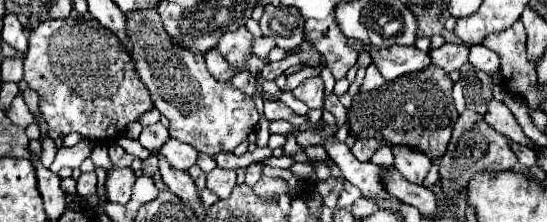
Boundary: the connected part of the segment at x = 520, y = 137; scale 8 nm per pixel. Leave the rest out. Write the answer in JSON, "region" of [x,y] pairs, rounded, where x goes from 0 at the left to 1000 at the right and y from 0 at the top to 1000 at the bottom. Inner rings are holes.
{"region":[[[896,450],[896,459],[892,459],[892,505],[888,505],[885,541],[888,541],[907,595],[940,622],[940,640],[962,649],[962,658],[969,649],[969,622],[954,595],[951,559],[943,550],[943,532],[936,523],[936,505],[929,495],[929,477],[925,477],[921,459]]]}

